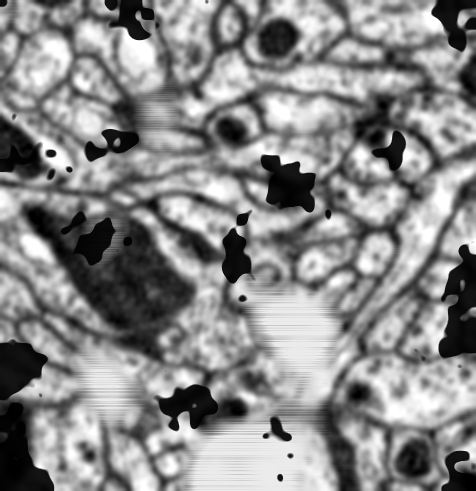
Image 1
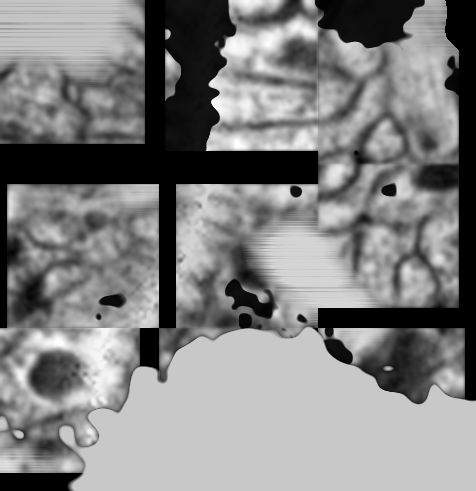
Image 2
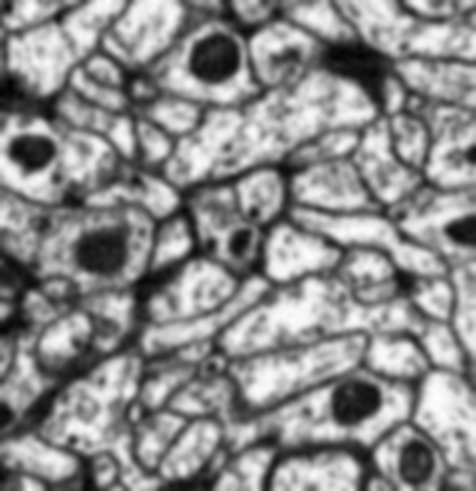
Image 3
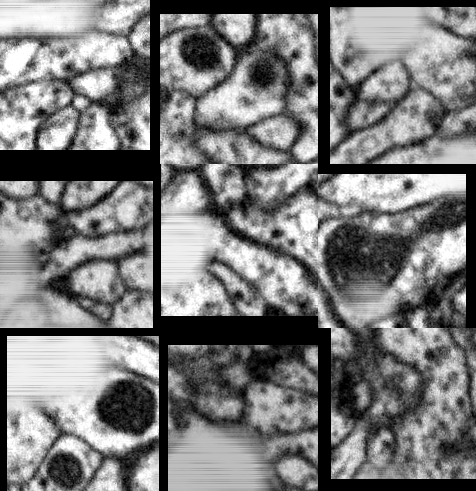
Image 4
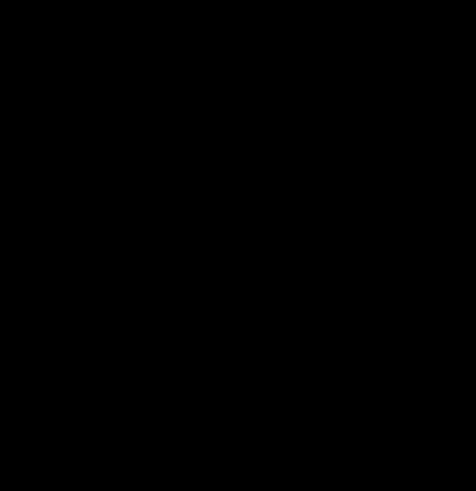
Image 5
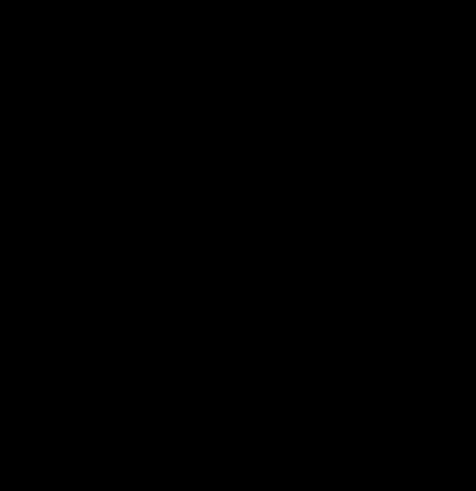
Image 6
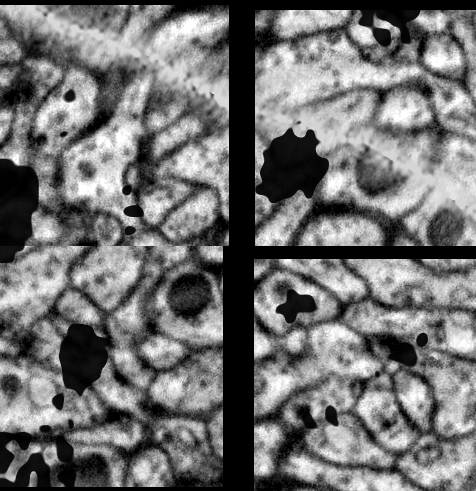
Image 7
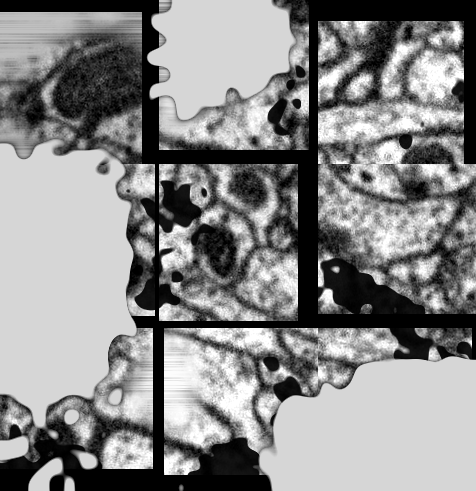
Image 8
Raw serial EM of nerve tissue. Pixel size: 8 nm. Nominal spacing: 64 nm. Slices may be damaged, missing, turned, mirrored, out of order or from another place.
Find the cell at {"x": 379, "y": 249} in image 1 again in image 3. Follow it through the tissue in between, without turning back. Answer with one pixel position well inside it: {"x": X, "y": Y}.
{"x": 361, "y": 268}

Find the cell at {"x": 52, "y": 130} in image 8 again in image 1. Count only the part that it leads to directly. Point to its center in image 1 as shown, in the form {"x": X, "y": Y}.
{"x": 412, "y": 159}

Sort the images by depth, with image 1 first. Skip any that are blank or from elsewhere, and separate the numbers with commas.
1, 4, 7, 3, 2, 8

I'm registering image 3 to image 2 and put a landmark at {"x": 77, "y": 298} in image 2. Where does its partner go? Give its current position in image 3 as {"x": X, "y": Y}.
{"x": 65, "y": 260}

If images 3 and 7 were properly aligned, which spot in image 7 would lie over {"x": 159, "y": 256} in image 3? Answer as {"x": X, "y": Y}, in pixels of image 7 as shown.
{"x": 138, "y": 11}

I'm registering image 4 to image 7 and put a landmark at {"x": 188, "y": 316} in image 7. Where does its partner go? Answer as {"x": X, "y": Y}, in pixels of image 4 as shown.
{"x": 261, "y": 93}

